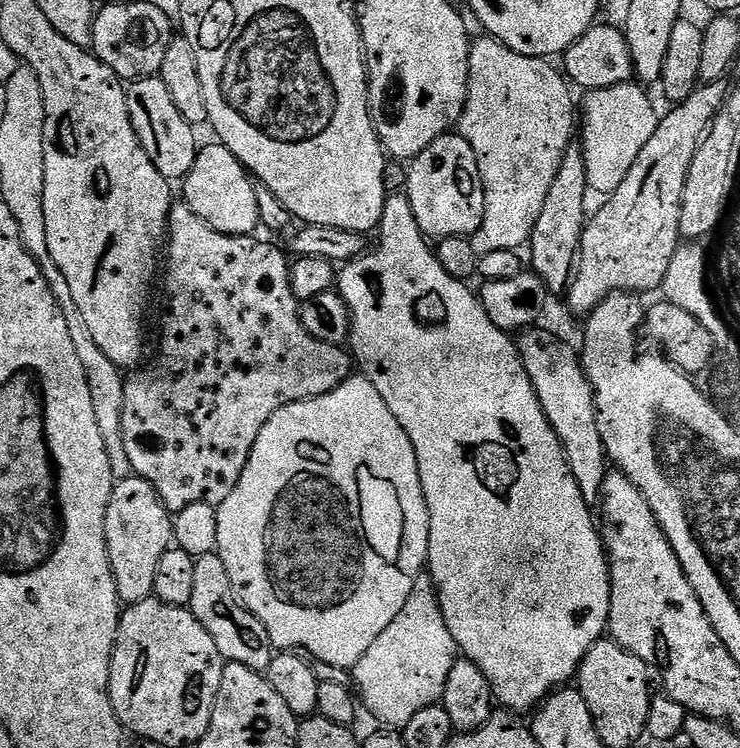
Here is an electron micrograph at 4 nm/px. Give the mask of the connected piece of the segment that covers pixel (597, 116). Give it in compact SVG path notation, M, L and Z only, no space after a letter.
M634 82L612 87L591 89L582 100L582 147L586 162L589 189L601 196L608 196L622 184L626 174L637 161L643 146L653 137L659 124L656 112L647 92Z

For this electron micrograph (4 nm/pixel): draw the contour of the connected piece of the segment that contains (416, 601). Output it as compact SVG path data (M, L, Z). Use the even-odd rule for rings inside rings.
M425 574L414 582L414 590L410 590L410 598L406 598L406 606L402 606L398 618L394 618L394 622L390 622L390 626L378 634L374 646L362 654L354 669L354 691L363 711L365 708L380 723L377 725L400 730L406 722L410 722L410 718L414 718L414 714L418 714L418 710L426 710L426 706L443 701L446 678L450 678L450 670L456 665L457 659L458 649L450 634L450 626L446 626L446 618L442 618L436 587L432 585L431 576Z

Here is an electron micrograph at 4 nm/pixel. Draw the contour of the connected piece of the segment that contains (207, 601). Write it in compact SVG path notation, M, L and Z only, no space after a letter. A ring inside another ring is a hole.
M216 552L196 557L190 610L194 618L206 626L210 638L214 638L214 646L218 646L225 661L250 666L250 670L261 674L267 673L274 655L270 634L266 626L262 626L257 616L246 610L234 594L230 574L226 574L226 566Z

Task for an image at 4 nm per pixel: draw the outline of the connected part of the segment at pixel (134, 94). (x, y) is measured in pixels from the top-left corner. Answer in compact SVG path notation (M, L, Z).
M159 75L133 80L127 85L126 91L132 125L146 154L150 154L150 162L158 166L158 174L162 174L162 178L170 182L183 181L196 161L197 129L188 124L182 114L178 114L178 106L174 106L174 98L170 98L170 90L166 90L166 82L162 82Z

